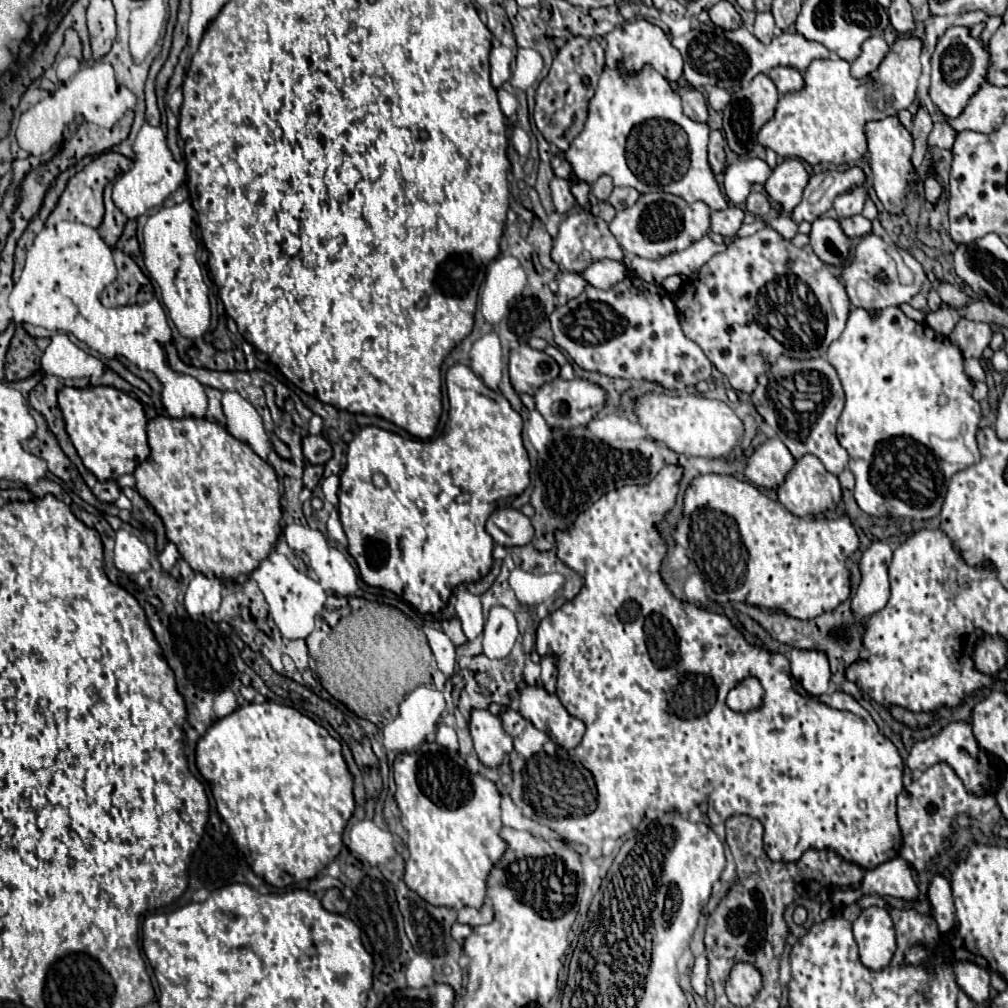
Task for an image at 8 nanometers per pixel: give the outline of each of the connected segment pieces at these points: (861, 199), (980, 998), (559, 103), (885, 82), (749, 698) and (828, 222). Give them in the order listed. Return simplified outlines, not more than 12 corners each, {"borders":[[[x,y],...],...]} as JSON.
{"borders":[[[865,185],[835,199],[839,219],[861,213],[867,201]],[[961,961],[957,985],[975,1001],[989,999],[989,971]],[[573,37],[539,83],[533,119],[565,151],[581,133],[605,59]],[[899,35],[871,77],[813,61],[759,143],[809,165],[867,151],[865,123],[913,103],[919,37]],[[757,679],[741,681],[727,705],[749,711],[761,705],[763,687]],[[815,219],[809,245],[823,263],[843,267],[851,241],[837,219]]]}

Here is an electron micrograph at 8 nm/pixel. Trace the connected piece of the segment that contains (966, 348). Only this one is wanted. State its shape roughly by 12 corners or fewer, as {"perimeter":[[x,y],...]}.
{"perimeter":[[961,319],[949,339],[979,359],[993,337],[989,323]]}

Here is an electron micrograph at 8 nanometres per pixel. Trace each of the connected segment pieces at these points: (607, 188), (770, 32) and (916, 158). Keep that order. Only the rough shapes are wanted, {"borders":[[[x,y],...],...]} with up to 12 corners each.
{"borders":[[[607,175],[599,177],[591,187],[599,201],[607,201],[613,183]],[[769,11],[757,13],[755,37],[769,43],[775,35],[775,19]],[[927,107],[915,113],[913,167],[925,159],[933,119]]]}

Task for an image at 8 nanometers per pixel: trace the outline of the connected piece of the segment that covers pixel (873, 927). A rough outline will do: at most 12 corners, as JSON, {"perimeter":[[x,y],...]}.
{"perimeter":[[862,910],[853,923],[859,959],[881,971],[895,953],[889,912]]}

